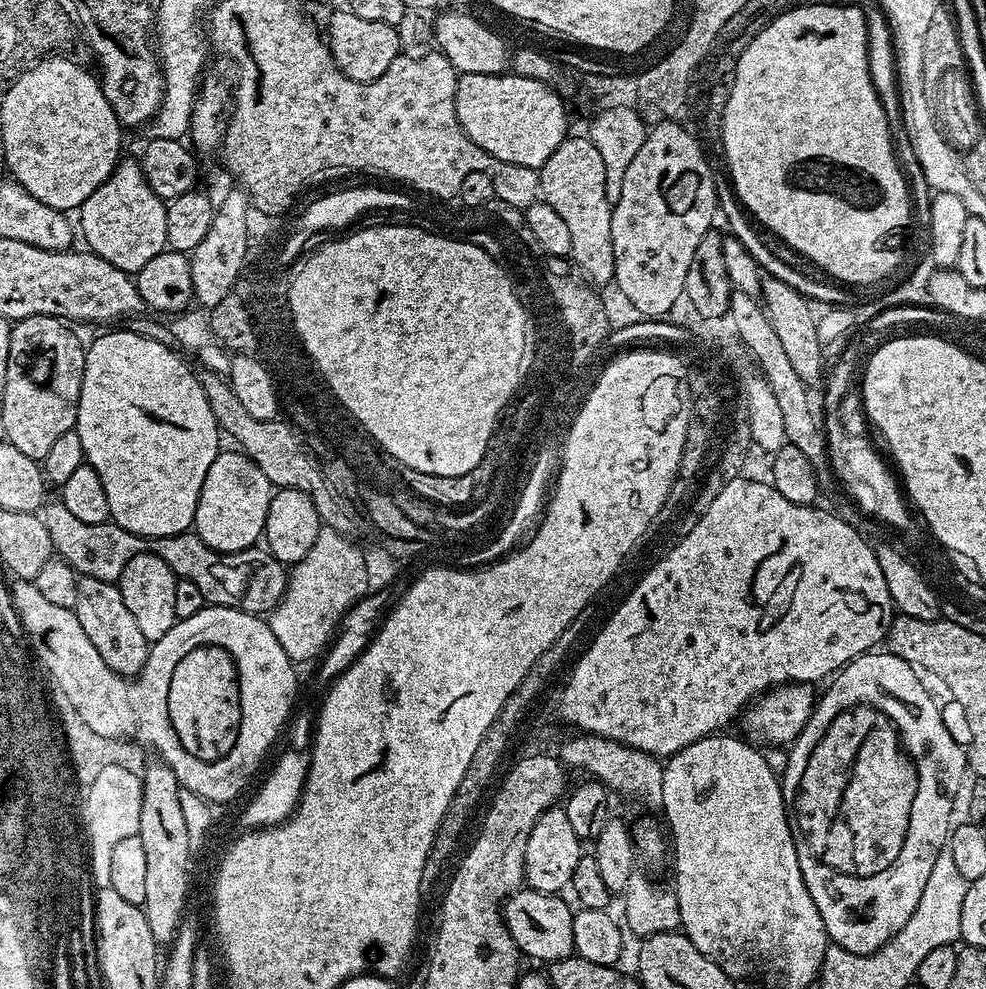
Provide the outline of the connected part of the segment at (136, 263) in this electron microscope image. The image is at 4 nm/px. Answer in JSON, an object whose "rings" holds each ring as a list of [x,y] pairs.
{"rings":[[[124,158],[117,163],[115,170],[106,178],[106,182],[102,182],[102,186],[98,186],[98,190],[94,190],[94,194],[90,194],[90,198],[86,198],[86,202],[80,205],[78,232],[79,235],[80,232],[84,235],[85,242],[89,244],[85,245],[93,253],[105,259],[106,262],[110,262],[112,266],[116,266],[118,270],[135,274],[142,270],[142,266],[146,266],[146,262],[150,262],[150,258],[154,258],[168,248],[166,242],[167,209],[167,203],[161,200],[158,194],[154,194],[154,190],[148,185],[144,171],[140,168],[139,159]]]}

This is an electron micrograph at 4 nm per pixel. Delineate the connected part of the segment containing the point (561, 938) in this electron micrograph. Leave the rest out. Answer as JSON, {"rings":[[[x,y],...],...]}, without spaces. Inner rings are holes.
{"rings":[[[525,886],[503,901],[504,924],[510,930],[510,938],[514,938],[517,948],[525,957],[533,956],[536,960],[551,962],[573,955],[574,908],[564,898],[551,892],[535,892]]]}

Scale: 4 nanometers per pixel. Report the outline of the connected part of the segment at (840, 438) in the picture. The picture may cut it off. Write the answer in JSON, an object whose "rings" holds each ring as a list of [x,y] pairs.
{"rings":[[[830,414],[828,418],[825,417],[824,429],[825,435],[828,437],[832,467],[834,466],[841,482],[846,486],[857,504],[868,515],[900,530],[908,545],[914,548],[918,547],[922,542],[922,534],[924,535],[923,529],[919,521],[916,522],[906,508],[905,497],[902,495],[897,477],[894,474],[894,477],[892,476],[883,460],[872,450],[871,441],[850,442],[842,428],[842,422],[836,414]]]}

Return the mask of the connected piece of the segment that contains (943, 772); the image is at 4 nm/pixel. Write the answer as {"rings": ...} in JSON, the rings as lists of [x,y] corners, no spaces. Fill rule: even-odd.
{"rings":[[[873,650],[857,656],[850,663],[845,664],[834,679],[827,685],[824,696],[816,701],[816,708],[810,714],[806,726],[792,741],[788,752],[788,765],[782,772],[782,791],[784,806],[788,813],[788,824],[792,827],[794,846],[798,854],[798,866],[802,870],[802,878],[806,882],[806,890],[810,890],[810,898],[814,898],[814,906],[818,906],[818,914],[822,914],[824,929],[829,941],[859,956],[870,954],[878,950],[898,930],[910,922],[914,910],[918,906],[918,898],[922,898],[922,890],[926,890],[926,882],[930,879],[930,870],[934,870],[934,862],[940,852],[945,851],[950,835],[952,820],[952,807],[956,804],[956,795],[964,784],[964,772],[968,768],[968,758],[962,744],[952,737],[950,729],[944,725],[944,716],[936,705],[934,697],[928,693],[926,685],[920,681],[921,673],[887,650]],[[837,852],[840,856],[888,856],[888,865],[877,872],[868,872],[865,876],[855,876],[852,872],[843,872],[832,864],[827,864],[820,856],[828,856]]]}

